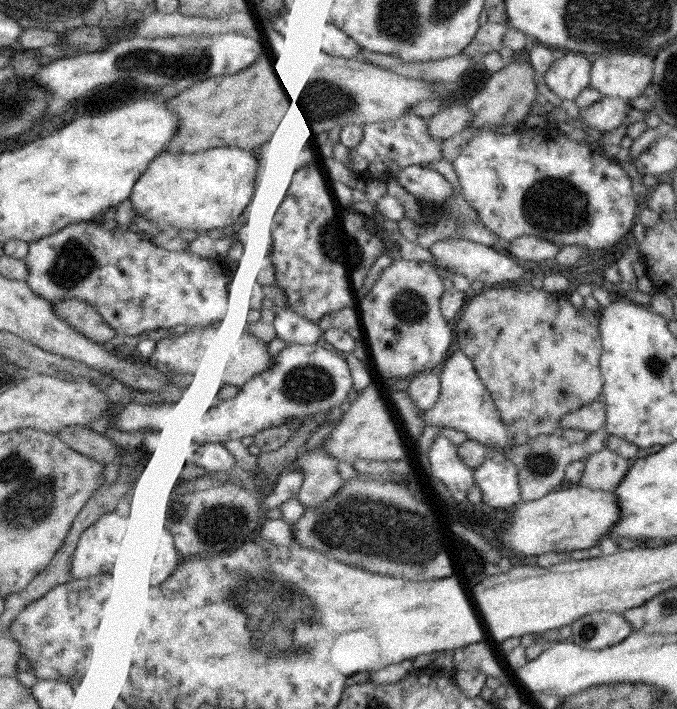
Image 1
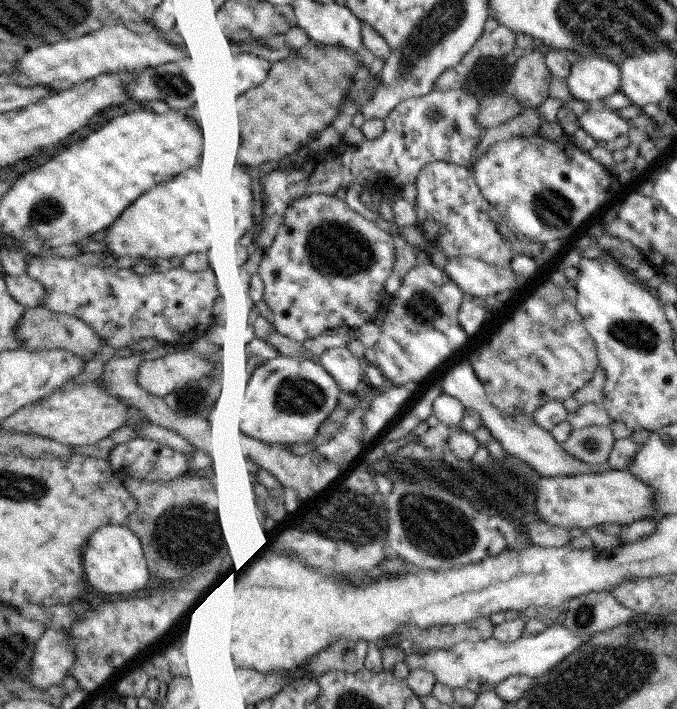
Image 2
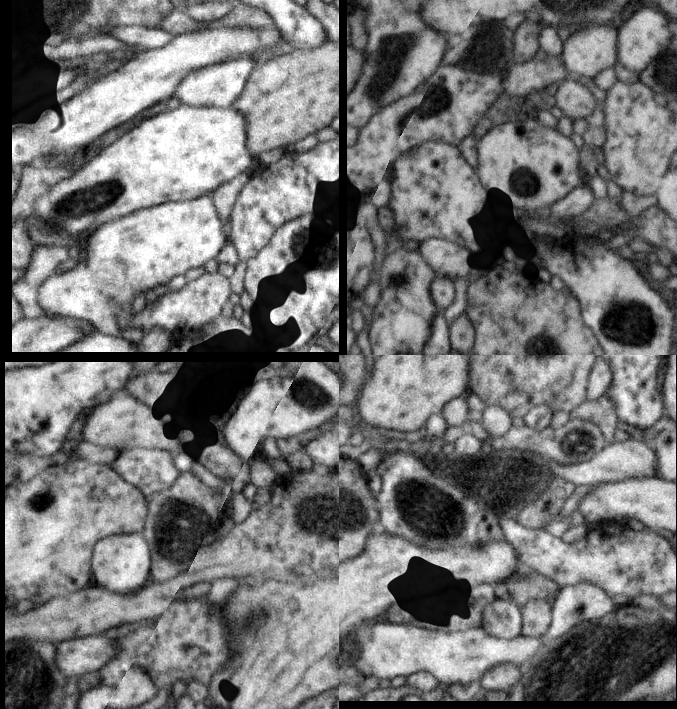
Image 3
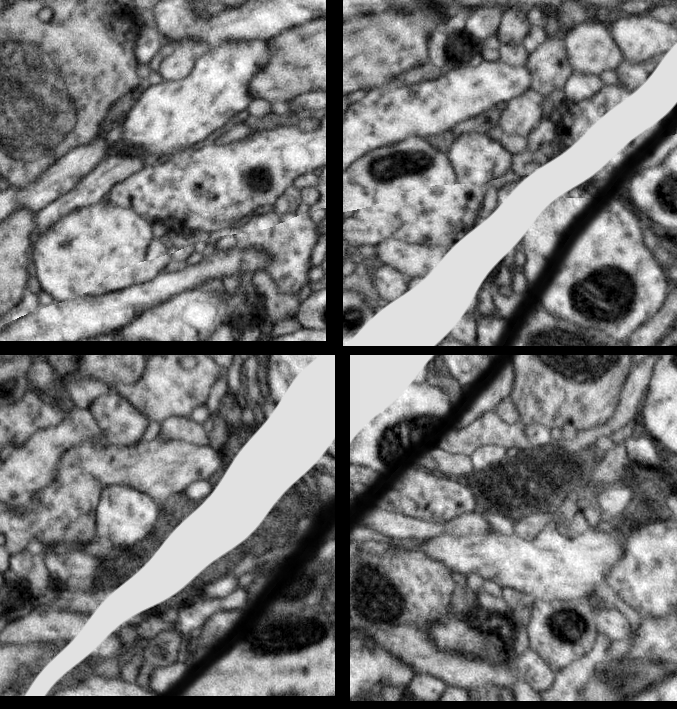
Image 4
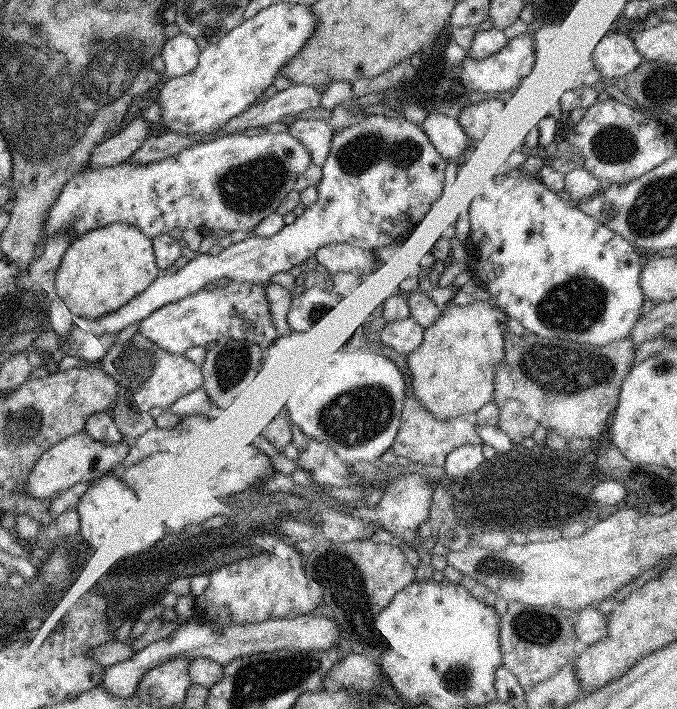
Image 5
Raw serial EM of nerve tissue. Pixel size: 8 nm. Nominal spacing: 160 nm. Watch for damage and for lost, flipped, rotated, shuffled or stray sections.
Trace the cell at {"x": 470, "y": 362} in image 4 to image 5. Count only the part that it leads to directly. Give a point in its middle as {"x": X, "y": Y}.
{"x": 405, "y": 335}

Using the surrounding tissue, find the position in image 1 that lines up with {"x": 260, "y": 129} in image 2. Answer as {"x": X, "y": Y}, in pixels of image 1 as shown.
{"x": 238, "y": 113}

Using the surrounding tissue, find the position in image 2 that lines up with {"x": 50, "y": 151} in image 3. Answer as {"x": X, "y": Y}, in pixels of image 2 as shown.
{"x": 36, "y": 148}

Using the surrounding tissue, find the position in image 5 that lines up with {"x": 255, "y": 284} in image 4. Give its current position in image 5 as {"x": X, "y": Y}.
{"x": 241, "y": 292}

